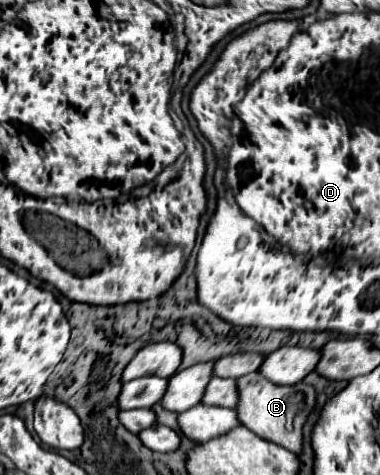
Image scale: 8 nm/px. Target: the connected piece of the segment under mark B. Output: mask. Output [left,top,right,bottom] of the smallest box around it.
[234,373,316,455]

